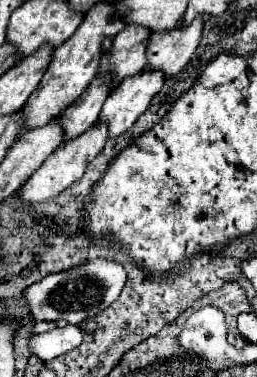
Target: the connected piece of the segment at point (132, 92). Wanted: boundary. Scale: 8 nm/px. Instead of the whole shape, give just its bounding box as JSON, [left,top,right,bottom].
[99,68,165,136]

